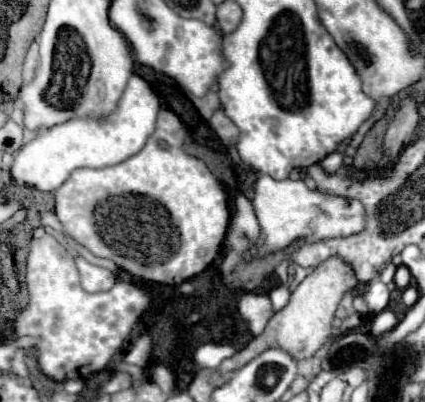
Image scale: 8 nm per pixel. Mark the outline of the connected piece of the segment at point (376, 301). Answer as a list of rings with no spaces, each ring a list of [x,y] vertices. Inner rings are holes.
[[[371,280],[369,282],[369,290],[367,290],[367,294],[363,298],[365,298],[369,310],[373,314],[379,314],[381,310],[387,308],[387,304],[391,300],[391,290],[381,280]]]

